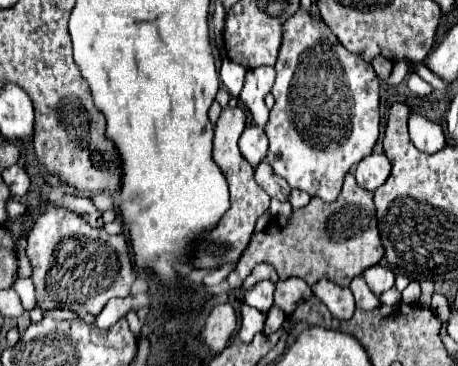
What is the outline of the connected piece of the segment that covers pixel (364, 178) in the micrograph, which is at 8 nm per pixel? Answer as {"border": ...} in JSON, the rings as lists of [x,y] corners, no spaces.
{"border":[[[370,154],[356,166],[356,182],[366,190],[376,190],[390,174],[390,160],[386,154]]]}

